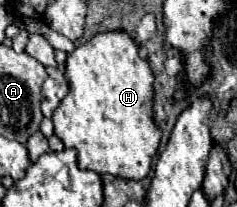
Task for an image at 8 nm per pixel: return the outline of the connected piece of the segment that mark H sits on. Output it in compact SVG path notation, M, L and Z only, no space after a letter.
M105 31L93 35L89 41L79 43L65 61L65 75L69 81L69 93L61 105L53 111L55 135L65 147L77 149L77 161L81 169L91 169L99 175L111 173L123 179L145 179L153 155L157 153L161 129L153 119L153 71L147 59L141 59L139 45L127 31Z

